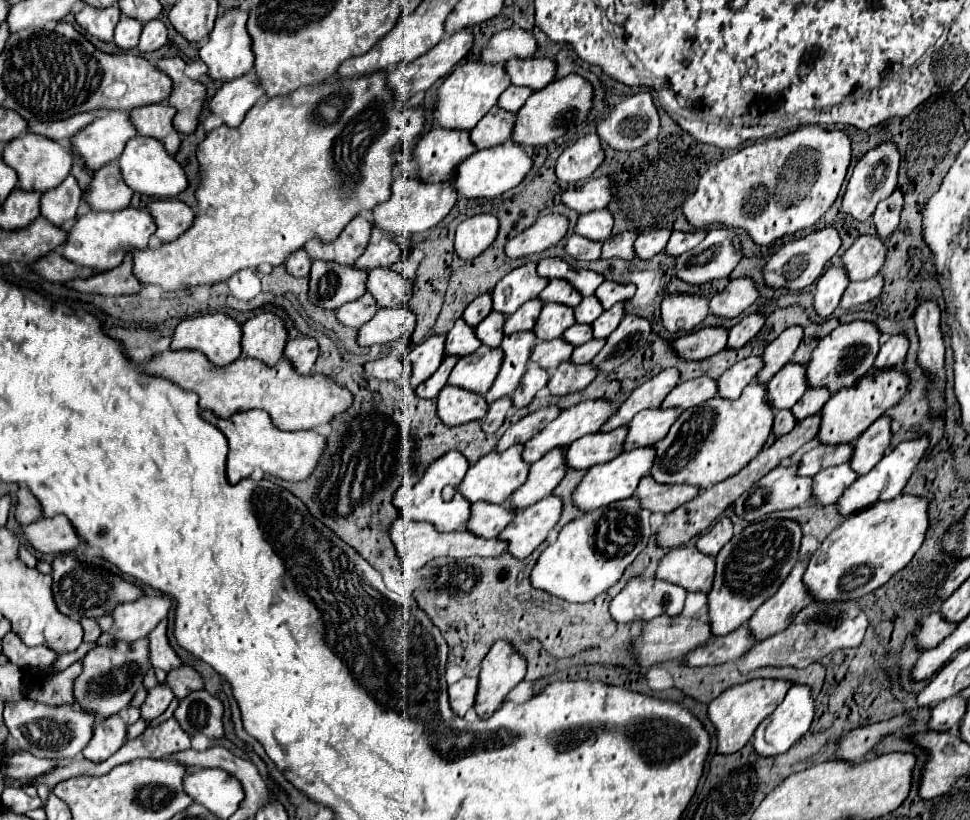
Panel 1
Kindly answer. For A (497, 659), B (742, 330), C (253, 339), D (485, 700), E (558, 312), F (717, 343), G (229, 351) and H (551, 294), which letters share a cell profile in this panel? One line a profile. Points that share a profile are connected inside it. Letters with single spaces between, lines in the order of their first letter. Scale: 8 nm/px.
A D
B
C
E
F
G
H

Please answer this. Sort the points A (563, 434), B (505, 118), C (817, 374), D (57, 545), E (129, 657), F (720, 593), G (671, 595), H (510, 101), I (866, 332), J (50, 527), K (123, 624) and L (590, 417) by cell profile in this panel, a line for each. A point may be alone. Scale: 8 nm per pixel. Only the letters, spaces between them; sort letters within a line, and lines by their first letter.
A L
B
C I
D J
E
F
G
H
K

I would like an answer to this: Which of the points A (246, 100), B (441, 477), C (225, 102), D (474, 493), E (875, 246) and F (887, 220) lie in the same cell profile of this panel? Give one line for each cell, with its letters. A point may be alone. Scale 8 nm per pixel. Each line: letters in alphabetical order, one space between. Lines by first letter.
A C
B
D
E
F

